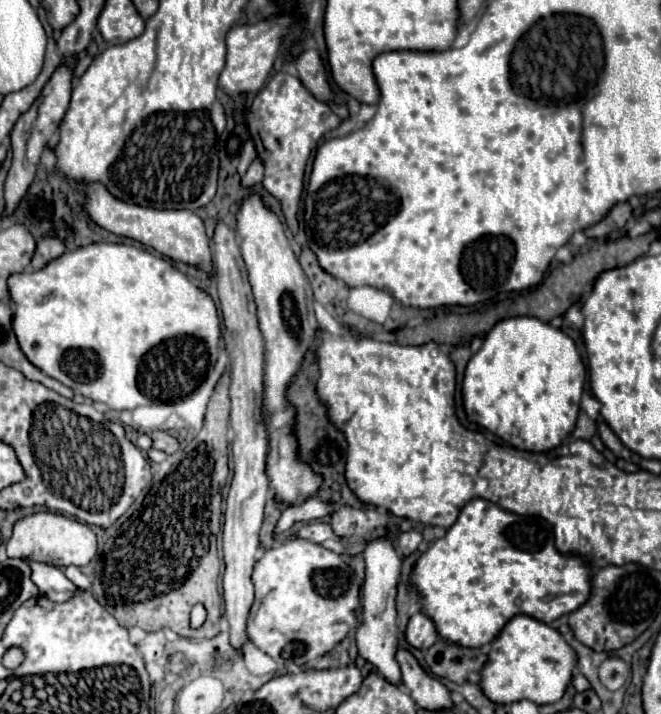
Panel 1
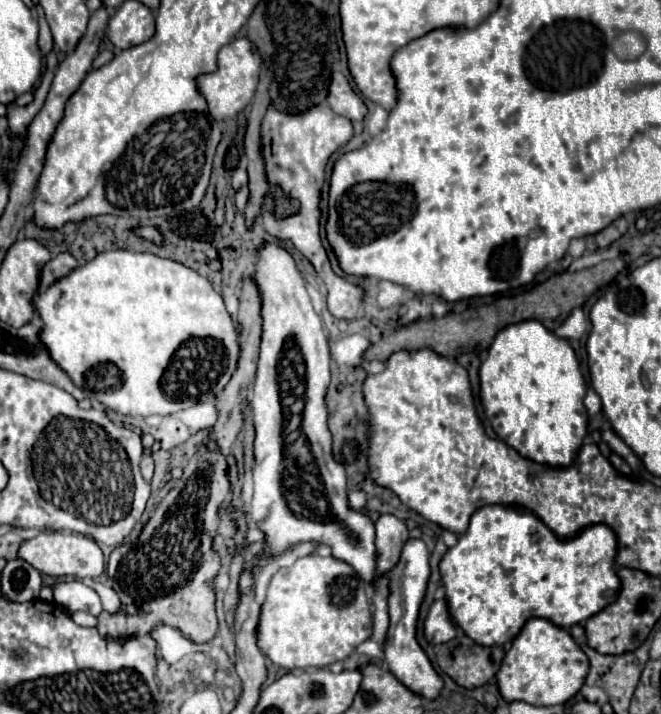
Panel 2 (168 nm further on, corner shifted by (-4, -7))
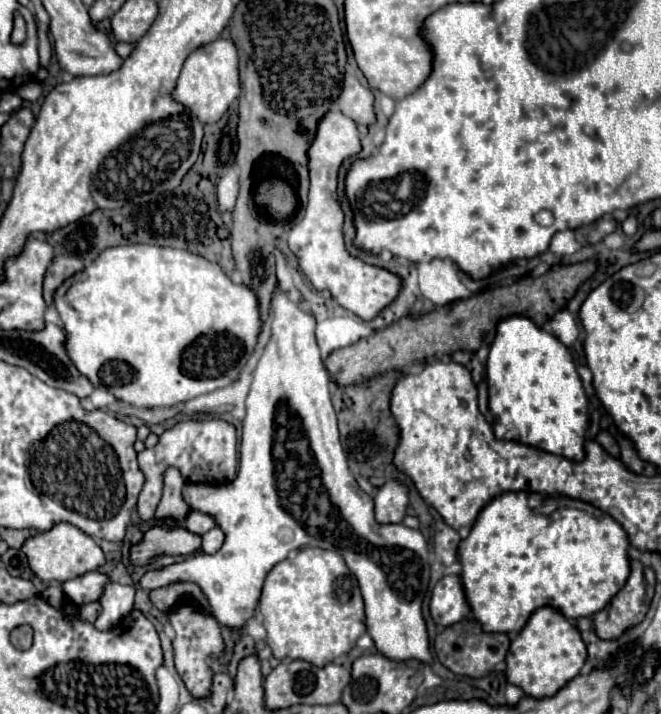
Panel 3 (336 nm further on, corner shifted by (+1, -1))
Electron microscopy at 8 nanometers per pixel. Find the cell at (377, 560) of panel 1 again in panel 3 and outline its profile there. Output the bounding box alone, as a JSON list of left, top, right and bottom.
[374,481,408,525]

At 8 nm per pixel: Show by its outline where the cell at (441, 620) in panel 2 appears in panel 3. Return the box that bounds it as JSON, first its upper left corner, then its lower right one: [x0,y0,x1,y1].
[430,575,470,627]

